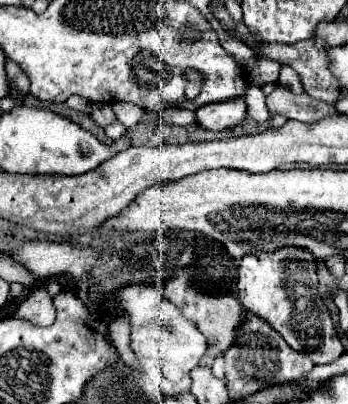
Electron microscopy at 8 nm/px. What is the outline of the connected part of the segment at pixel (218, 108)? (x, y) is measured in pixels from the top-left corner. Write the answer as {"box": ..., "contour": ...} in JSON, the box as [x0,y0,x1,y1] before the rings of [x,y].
{"box":[197,95,247,131],"contour":[[[245,95],[239,101],[219,101],[213,105],[203,105],[197,109],[197,123],[211,131],[223,131],[229,127],[237,127],[247,117]]]}

